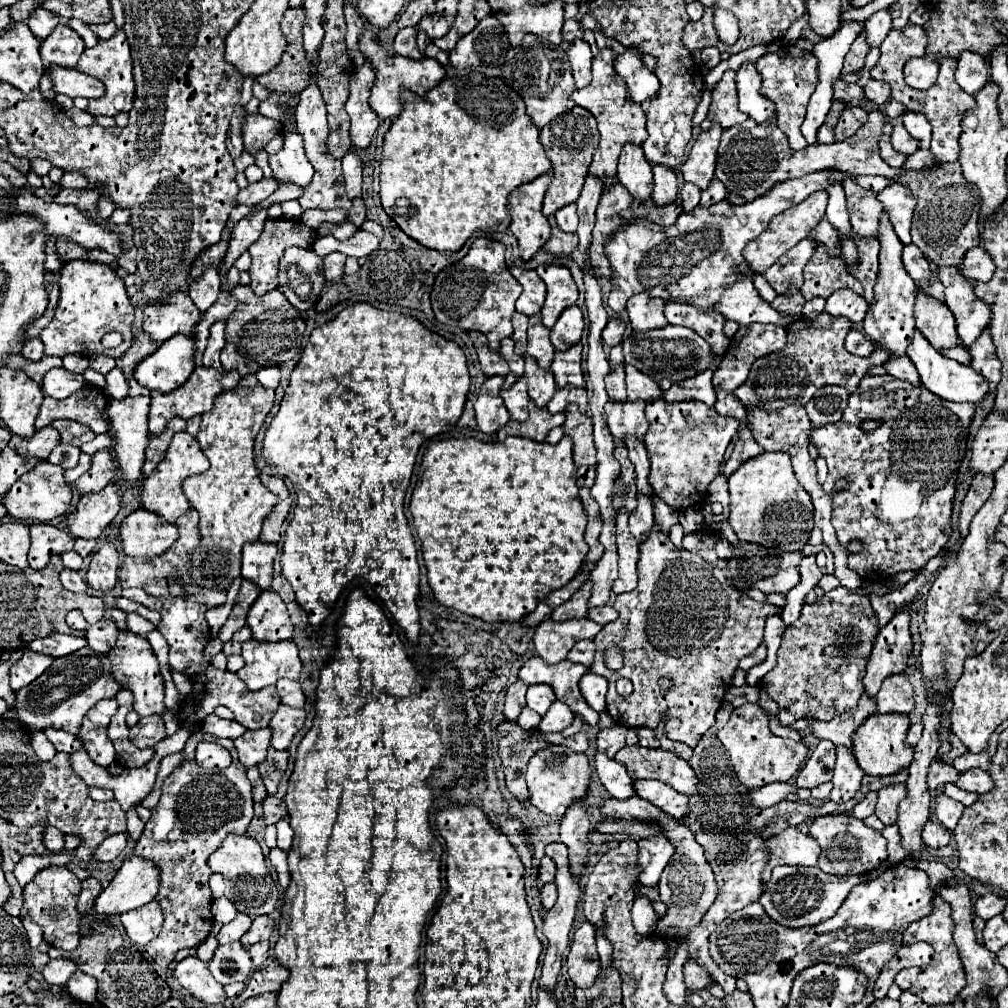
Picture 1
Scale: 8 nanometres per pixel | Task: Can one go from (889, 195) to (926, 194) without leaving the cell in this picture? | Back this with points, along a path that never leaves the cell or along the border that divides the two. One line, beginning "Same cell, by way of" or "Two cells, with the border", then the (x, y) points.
Two cells, with the border (912, 243), (911, 226), (913, 212), (917, 205), (917, 199), (916, 197), (914, 197)

